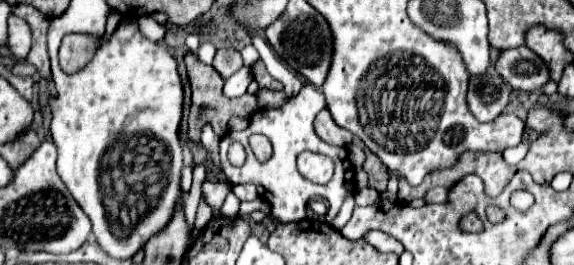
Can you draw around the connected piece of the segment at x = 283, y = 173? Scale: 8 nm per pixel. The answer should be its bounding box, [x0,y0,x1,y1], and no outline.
[220,83,352,223]

